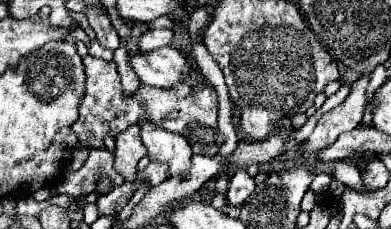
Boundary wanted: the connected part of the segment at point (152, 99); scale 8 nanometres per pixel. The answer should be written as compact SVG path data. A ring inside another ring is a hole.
M85 56L83 64L87 74L87 88L85 88L83 102L79 106L79 120L73 126L73 132L79 138L79 144L83 144L89 150L101 150L105 148L103 140L107 136L115 138L133 124L149 122L153 126L159 126L167 132L181 134L187 140L191 140L191 148L195 154L203 154L203 156L217 154L217 148L225 138L217 128L219 102L213 86L209 86L207 82L195 88L189 86L189 82L175 84L171 88L141 86L131 96L125 96L121 90L115 62L105 62L101 58Z

